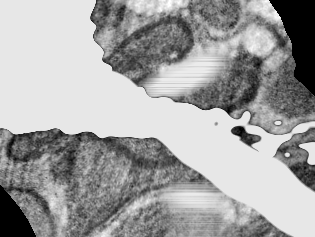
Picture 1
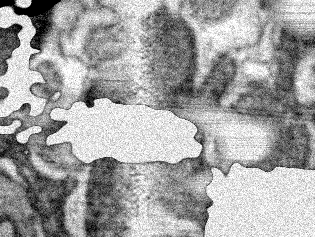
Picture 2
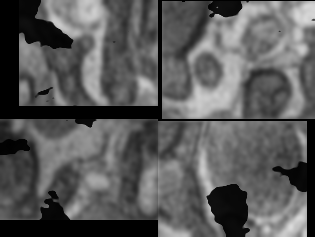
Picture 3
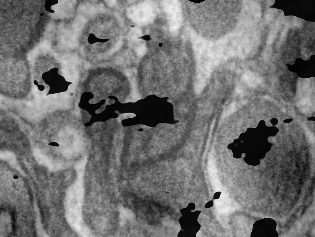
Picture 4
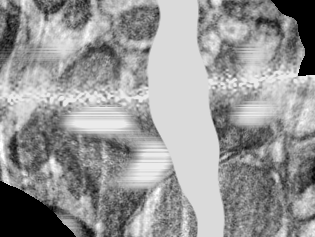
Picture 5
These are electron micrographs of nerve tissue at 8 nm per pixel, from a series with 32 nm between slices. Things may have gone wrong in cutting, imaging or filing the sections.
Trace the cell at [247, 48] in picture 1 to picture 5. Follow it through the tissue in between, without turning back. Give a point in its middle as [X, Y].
[232, 30]

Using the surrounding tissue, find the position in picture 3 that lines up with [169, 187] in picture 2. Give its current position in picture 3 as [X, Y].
[164, 199]

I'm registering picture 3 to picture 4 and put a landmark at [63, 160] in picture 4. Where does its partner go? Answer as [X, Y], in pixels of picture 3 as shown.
[81, 28]

